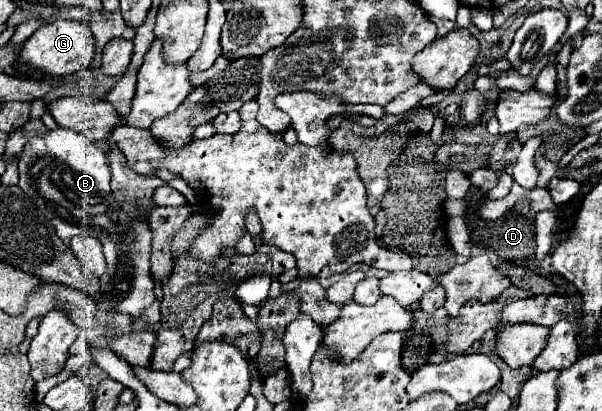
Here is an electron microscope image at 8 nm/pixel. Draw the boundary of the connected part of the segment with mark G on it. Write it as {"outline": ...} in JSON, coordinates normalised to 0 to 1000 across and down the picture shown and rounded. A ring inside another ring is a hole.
{"outline":[[[91,49],[65,68],[45,102],[42,102],[42,151],[48,161],[61,161],[65,170],[81,170],[88,185],[115,185],[125,175],[141,170],[151,161],[151,146],[158,136],[158,92],[151,83],[148,58],[131,54],[131,49]]]}

